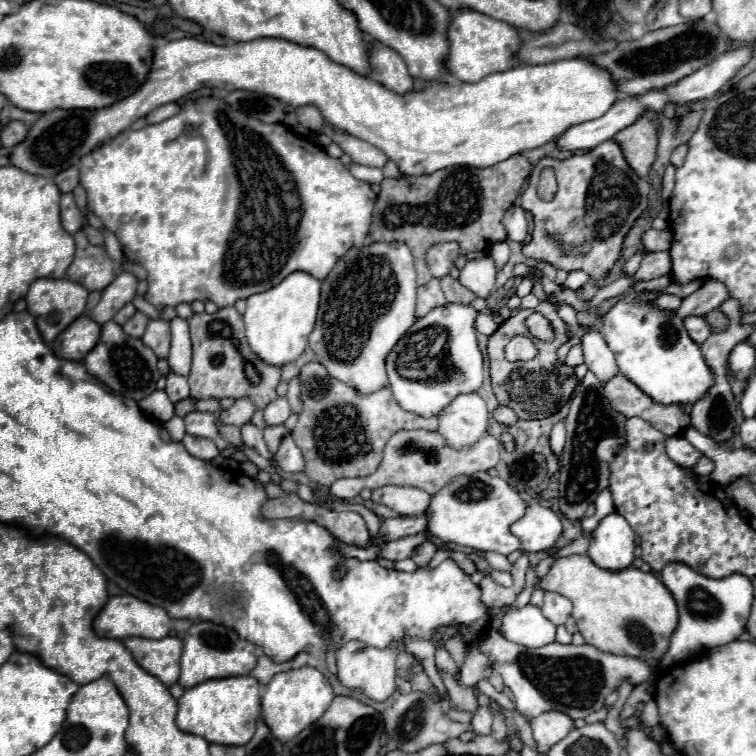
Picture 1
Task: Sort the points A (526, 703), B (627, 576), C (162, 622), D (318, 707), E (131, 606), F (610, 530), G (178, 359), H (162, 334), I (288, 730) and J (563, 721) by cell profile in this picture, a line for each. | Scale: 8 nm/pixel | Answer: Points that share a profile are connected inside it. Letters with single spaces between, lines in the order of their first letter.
A
B
C E
D I
F
G
H
J

